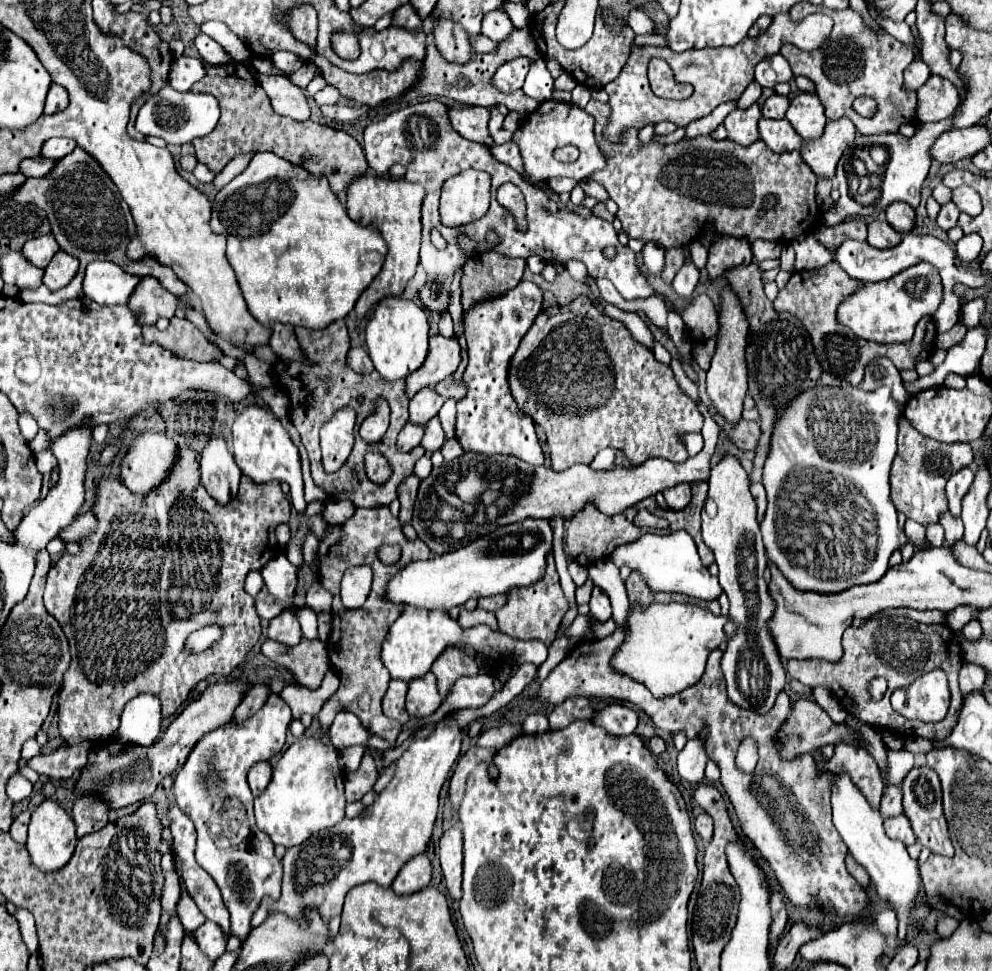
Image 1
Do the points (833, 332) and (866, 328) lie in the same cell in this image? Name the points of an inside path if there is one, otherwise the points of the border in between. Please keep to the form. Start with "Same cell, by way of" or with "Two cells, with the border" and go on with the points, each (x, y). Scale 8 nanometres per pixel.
Two cells, with the border (840, 304), (836, 313), (838, 323), (849, 327), (862, 339), (889, 344)

